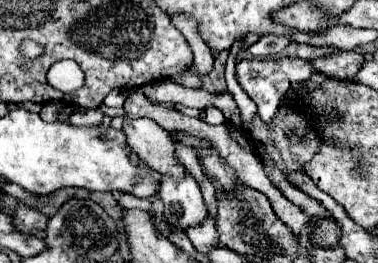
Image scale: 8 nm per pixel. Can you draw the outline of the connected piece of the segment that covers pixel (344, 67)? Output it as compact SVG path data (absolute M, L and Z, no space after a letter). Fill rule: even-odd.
M341 52L341 54L333 54L325 58L312 59L311 63L316 72L321 72L325 76L339 78L339 80L347 80L347 78L353 80L361 68L361 54Z

